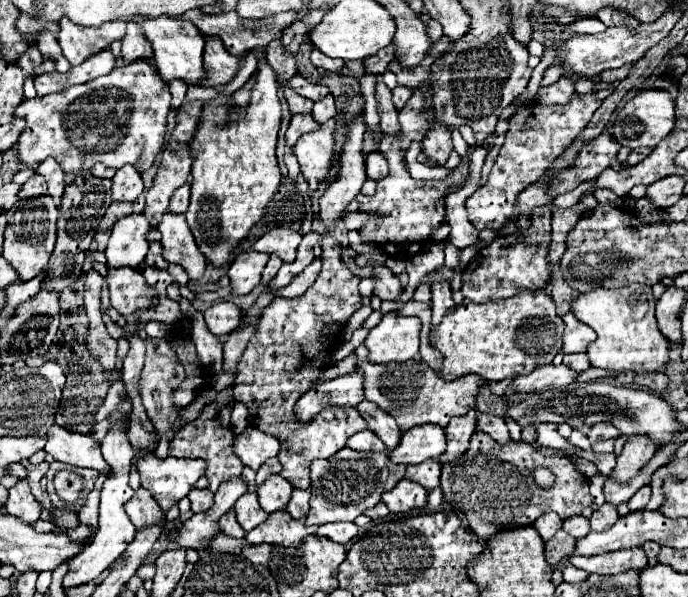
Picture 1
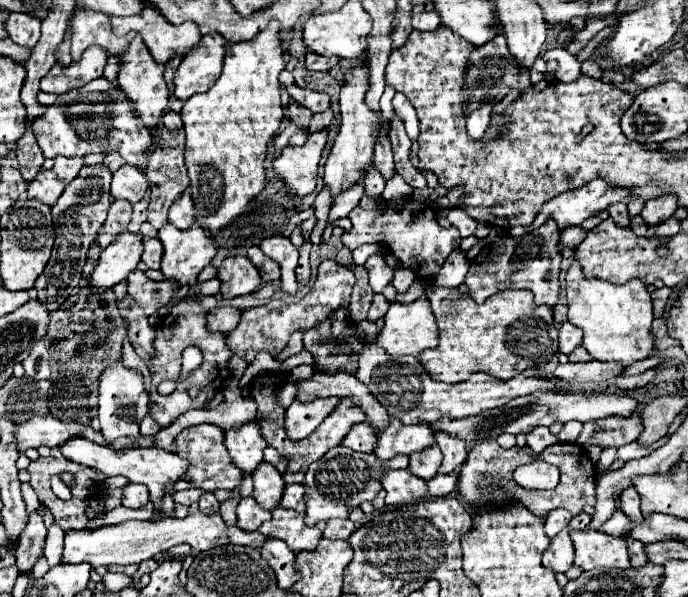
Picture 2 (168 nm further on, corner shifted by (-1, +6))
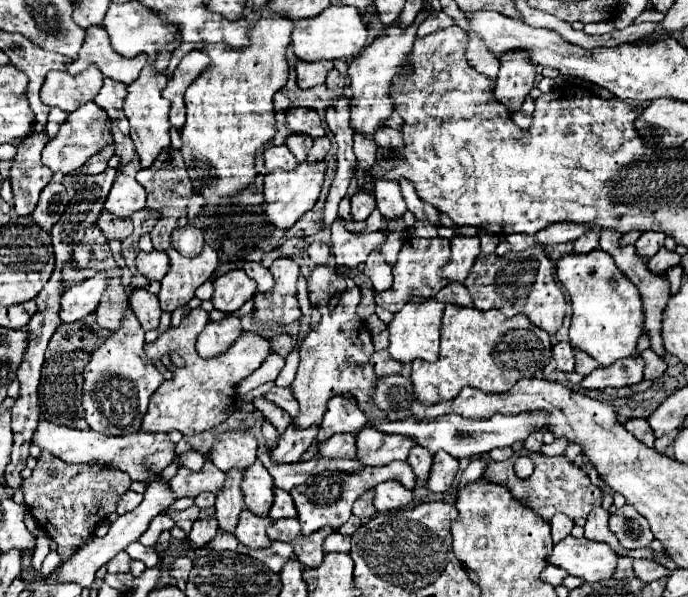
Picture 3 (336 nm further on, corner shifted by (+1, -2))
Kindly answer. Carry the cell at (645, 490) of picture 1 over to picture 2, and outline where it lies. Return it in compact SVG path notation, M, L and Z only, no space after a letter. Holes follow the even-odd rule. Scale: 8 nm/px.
M629 486L629 488L625 488L623 490L623 494L621 494L621 502L619 502L619 510L625 514L625 516L629 516L633 522L641 522L643 520L643 514L641 514L641 510L639 510L639 494Z

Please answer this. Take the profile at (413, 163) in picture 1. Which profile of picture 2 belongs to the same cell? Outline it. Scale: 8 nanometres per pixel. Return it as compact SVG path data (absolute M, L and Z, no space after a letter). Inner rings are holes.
M397 92L397 94L393 96L393 110L395 110L395 114L403 120L405 130L407 130L407 136L409 136L411 140L417 140L417 136L419 136L417 114L415 114L415 108L411 106L411 102L407 102L405 94Z

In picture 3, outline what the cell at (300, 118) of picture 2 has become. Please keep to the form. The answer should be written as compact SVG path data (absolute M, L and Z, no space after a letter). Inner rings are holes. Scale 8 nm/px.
M289 134L287 138L287 146L289 150L295 154L297 162L303 162L307 158L307 152L309 152L309 146L313 144L313 138L311 136L303 136L303 134Z

